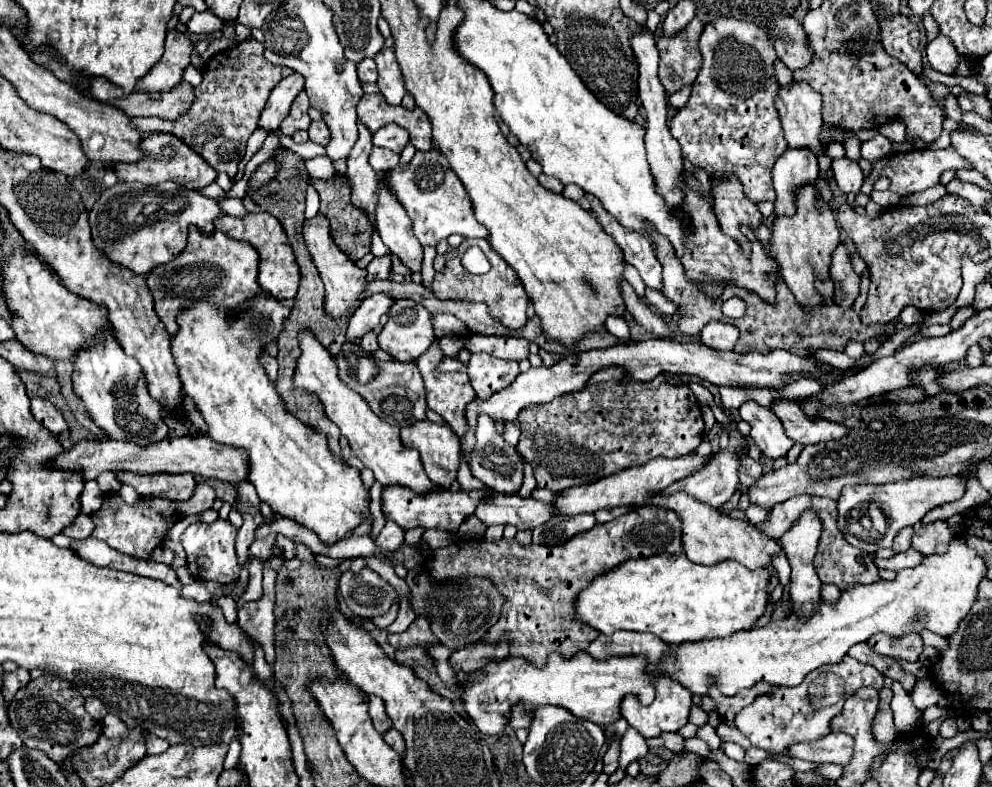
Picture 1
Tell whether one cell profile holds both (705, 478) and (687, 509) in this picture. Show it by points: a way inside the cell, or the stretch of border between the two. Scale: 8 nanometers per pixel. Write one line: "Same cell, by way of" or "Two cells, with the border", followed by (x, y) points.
Two cells, with the border (659, 494), (669, 495), (684, 492), (690, 495), (690, 497), (696, 498), (698, 501), (704, 502), (706, 505), (712, 506), (713, 508), (719, 508)

